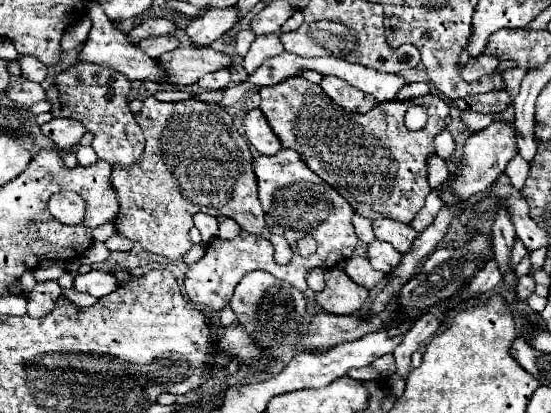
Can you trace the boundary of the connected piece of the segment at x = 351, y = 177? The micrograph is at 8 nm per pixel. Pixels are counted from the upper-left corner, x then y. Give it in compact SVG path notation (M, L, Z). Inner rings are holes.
M293 76L271 88L259 88L261 112L267 116L273 132L285 148L301 154L305 164L327 184L331 184L353 210L369 220L379 216L409 224L423 208L431 192L427 182L427 158L435 152L433 138L445 128L445 118L451 106L437 94L427 94L415 100L391 100L377 104L367 114L351 114L333 104L319 84ZM411 104L425 104L429 120L423 130L411 132L405 128L403 116Z

